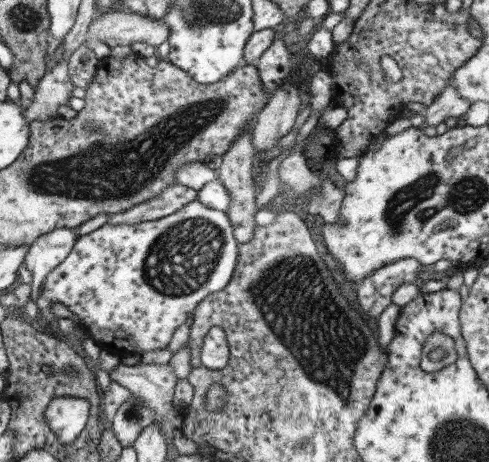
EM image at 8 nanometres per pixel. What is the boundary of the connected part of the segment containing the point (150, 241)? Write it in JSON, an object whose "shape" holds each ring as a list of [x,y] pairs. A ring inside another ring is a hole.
{"shape":[[[198,199],[190,202],[190,204],[186,204],[184,208],[174,211],[174,214],[164,216],[164,218],[159,218],[158,220],[149,220],[148,222],[134,224],[106,224],[98,228],[98,230],[93,230],[90,234],[79,236],[70,254],[64,259],[64,262],[48,274],[46,282],[44,282],[44,289],[40,292],[39,298],[36,301],[39,315],[43,323],[55,325],[57,318],[52,313],[50,306],[52,303],[62,303],[66,305],[76,317],[80,317],[80,321],[87,327],[87,335],[101,350],[112,352],[118,356],[164,350],[168,348],[175,331],[182,326],[182,324],[185,324],[186,318],[196,309],[196,306],[198,306],[206,296],[224,290],[225,286],[228,286],[232,281],[232,276],[236,271],[238,263],[238,254],[240,254],[238,250],[240,250],[240,243],[234,238],[234,227],[232,227],[228,215],[222,210],[214,210],[202,204]]]}

